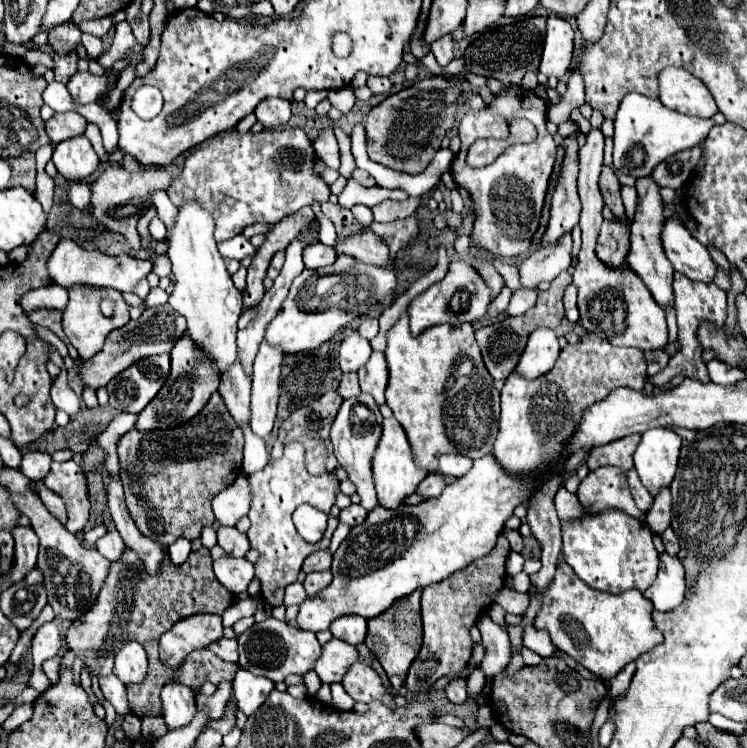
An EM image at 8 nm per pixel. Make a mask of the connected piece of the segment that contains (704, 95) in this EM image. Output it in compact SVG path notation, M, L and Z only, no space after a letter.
M668 67L660 73L658 79L660 101L664 107L700 119L710 119L718 113L714 97L694 75L682 69Z

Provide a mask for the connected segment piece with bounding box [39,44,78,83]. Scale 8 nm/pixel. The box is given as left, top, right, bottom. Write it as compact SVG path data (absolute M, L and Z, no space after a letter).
M48 44L40 46L39 50L45 53L50 53L52 59L56 61L56 67L54 67L56 81L60 81L60 83L68 83L70 75L74 75L74 71L76 71L78 55L76 55L76 53L70 53L70 55L56 55L56 53L50 51Z

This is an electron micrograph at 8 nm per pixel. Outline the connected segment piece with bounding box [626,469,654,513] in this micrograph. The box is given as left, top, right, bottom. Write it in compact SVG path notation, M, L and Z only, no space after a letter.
M632 469L632 471L628 471L626 473L628 475L628 483L630 483L630 489L632 489L632 495L634 495L634 501L636 501L636 505L638 505L638 509L642 509L644 513L648 513L650 511L650 507L652 507L652 495L646 491L646 487L640 483L640 479L638 479L638 473Z

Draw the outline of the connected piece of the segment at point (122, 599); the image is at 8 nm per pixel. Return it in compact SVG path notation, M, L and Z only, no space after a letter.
M202 547L200 551L190 553L188 561L182 565L172 565L170 561L166 561L158 575L148 575L142 567L142 561L138 561L136 553L126 549L124 555L116 563L112 563L96 605L86 615L70 623L66 631L66 647L68 651L82 657L82 663L90 671L90 675L104 677L112 673L116 651L132 639L138 641L148 653L150 667L148 667L148 677L144 683L130 685L128 701L130 701L132 713L138 717L160 715L158 713L162 707L160 691L170 679L178 683L186 683L194 693L198 693L198 689L206 681L212 681L214 685L222 681L230 681L230 683L234 681L234 675L240 669L238 663L226 663L208 649L197 650L187 655L180 671L172 671L164 667L158 659L158 639L174 623L194 613L222 615L230 603L232 603L232 593L216 579L208 549Z

